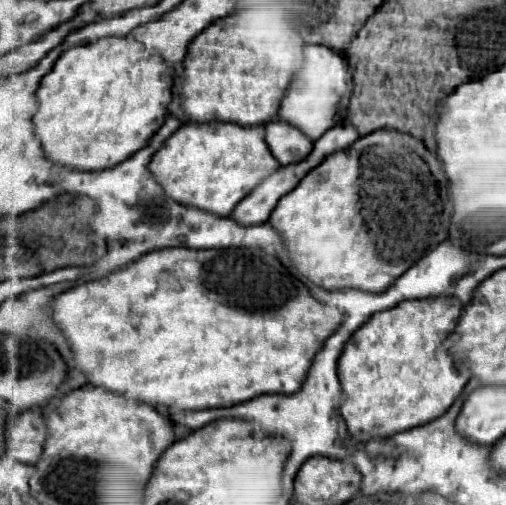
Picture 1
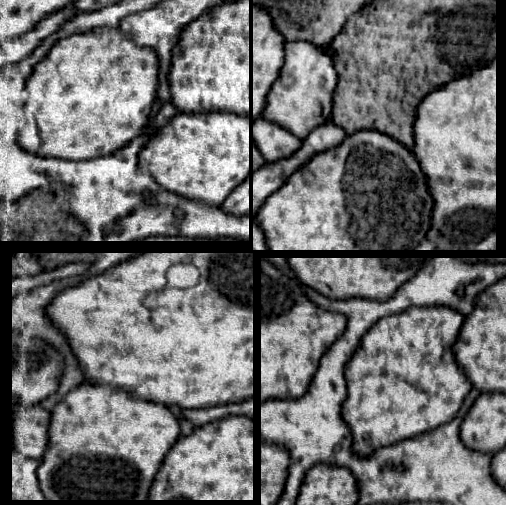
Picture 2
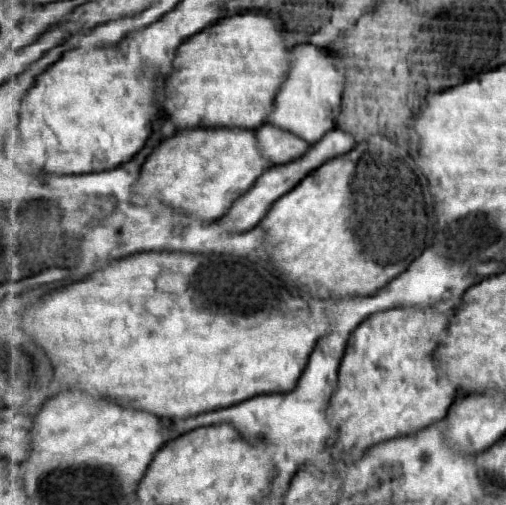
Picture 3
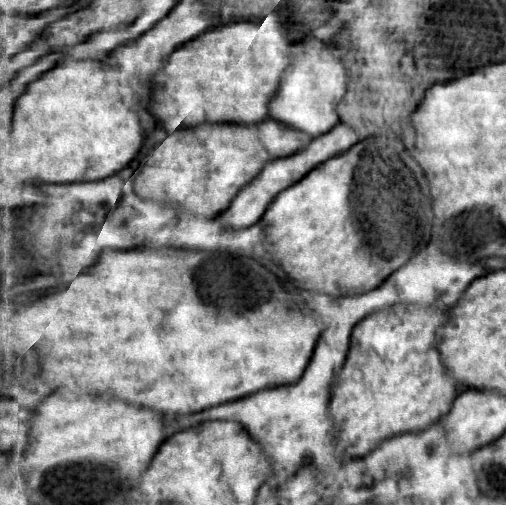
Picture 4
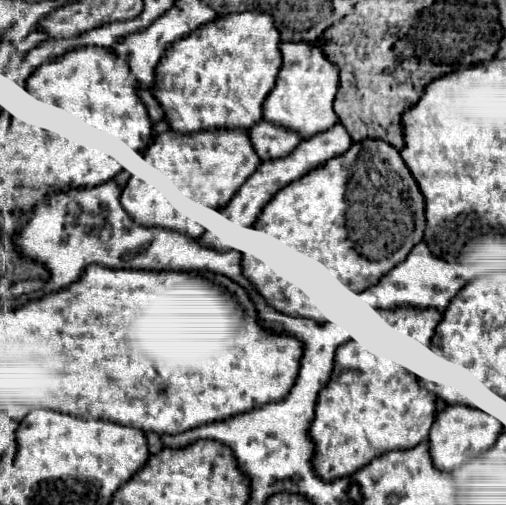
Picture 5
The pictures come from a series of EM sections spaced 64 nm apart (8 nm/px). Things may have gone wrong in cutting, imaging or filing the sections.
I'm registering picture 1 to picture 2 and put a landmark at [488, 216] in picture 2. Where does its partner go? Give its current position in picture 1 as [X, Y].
[499, 219]

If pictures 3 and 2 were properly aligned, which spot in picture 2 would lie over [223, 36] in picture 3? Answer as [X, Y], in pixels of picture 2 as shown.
[218, 24]

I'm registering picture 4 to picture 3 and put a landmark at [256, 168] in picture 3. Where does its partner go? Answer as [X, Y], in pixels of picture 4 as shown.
[262, 161]

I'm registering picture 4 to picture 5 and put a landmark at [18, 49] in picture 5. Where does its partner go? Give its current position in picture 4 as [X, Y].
[5, 66]

